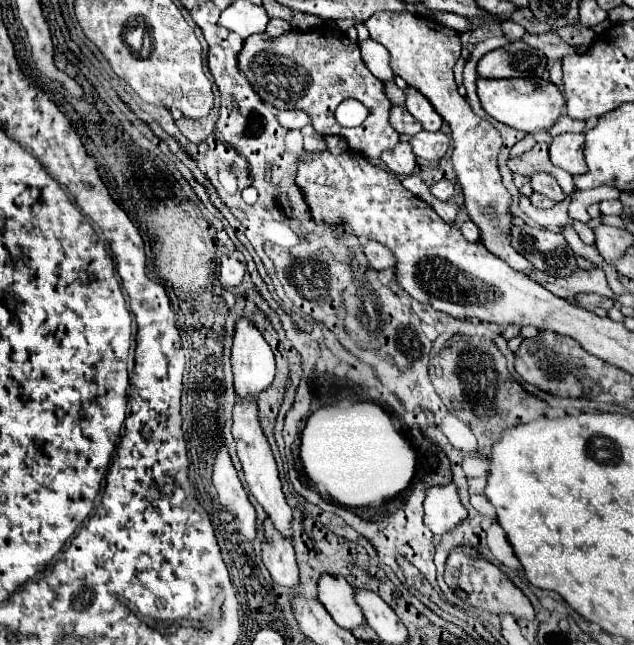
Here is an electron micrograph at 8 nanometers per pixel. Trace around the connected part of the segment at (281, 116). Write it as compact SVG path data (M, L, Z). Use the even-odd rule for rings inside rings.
M279 111L277 121L287 129L301 129L309 123L309 117L305 111Z

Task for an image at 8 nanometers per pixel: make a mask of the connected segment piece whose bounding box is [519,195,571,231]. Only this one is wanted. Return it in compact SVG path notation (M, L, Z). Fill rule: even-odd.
M571 195L567 196L561 203L557 203L551 209L537 209L531 205L531 201L527 197L519 197L519 207L523 213L527 213L535 223L539 223L541 227L549 229L549 231L561 231L563 227L567 227L571 223L569 215L567 215L568 206L571 202Z

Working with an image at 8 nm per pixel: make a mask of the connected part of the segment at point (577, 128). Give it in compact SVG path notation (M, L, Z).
M561 115L561 119L557 119L557 123L551 127L551 135L561 135L561 133L583 133L585 131L585 121L577 121L571 119L569 115Z

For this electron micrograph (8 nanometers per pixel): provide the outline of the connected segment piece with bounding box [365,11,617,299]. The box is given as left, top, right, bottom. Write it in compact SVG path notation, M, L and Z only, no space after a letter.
M379 11L371 15L365 21L369 29L369 37L377 43L381 43L391 53L391 67L395 75L403 77L409 87L415 87L421 95L429 99L429 103L435 107L435 111L443 117L443 121L451 127L453 137L453 171L455 179L463 189L465 195L465 209L469 219L481 229L481 241L483 245L503 261L507 261L513 269L523 271L529 279L543 285L547 291L551 291L557 297L573 297L583 291L593 291L603 297L617 297L607 281L605 273L601 269L595 269L591 273L577 269L573 277L567 279L555 279L545 275L543 271L537 271L521 253L517 253L509 243L509 231L513 227L513 213L511 213L511 195L501 183L501 175L497 169L497 155L501 149L501 135L499 131L485 119L477 117L471 109L471 105L457 93L457 85L453 81L453 67L461 55L461 41L459 33L433 21L427 17L419 17L409 11Z

